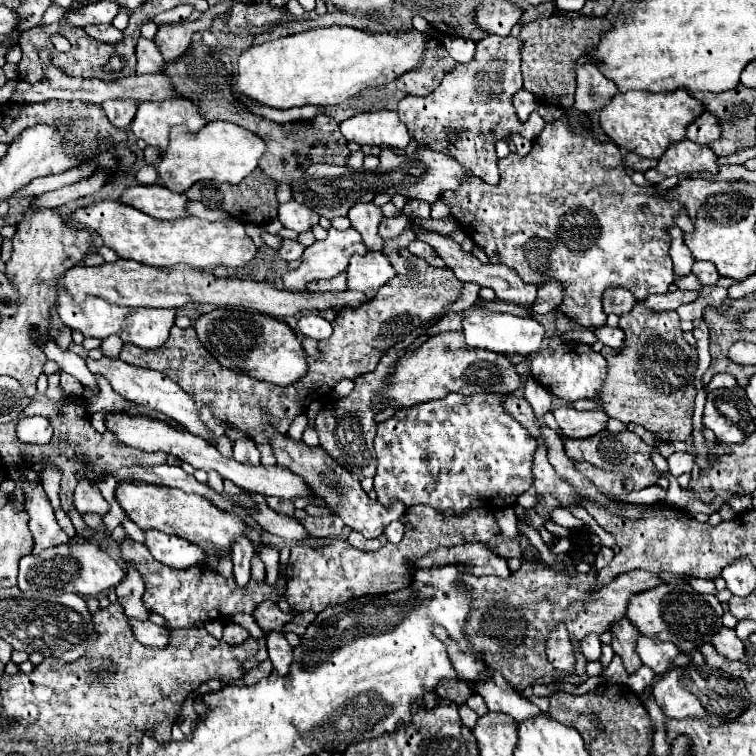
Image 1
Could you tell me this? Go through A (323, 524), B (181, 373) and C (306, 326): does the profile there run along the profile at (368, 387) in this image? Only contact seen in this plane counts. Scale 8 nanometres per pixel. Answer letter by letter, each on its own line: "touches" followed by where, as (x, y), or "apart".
A: apart
B: touches (411, 332)
C: apart

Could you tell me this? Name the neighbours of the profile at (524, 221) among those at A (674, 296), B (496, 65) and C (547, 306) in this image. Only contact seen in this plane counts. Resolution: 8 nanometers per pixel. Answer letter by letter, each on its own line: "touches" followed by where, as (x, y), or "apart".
A: touches (656, 293)
B: touches (484, 180)
C: touches (561, 288)

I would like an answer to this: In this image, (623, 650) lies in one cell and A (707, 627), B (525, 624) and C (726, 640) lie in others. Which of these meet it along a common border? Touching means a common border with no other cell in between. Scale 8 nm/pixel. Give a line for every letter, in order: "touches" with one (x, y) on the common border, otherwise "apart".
A: touches (633, 624)
B: touches (617, 621)
C: apart

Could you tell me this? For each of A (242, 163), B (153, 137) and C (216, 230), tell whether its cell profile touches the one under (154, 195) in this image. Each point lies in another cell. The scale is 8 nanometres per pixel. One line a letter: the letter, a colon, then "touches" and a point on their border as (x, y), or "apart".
A: touches (172, 190)
B: apart
C: touches (149, 214)

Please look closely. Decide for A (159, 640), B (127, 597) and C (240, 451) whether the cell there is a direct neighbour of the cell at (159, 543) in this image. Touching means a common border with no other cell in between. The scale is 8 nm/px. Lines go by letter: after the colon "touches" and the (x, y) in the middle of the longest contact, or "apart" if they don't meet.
A: apart
B: apart
C: apart

